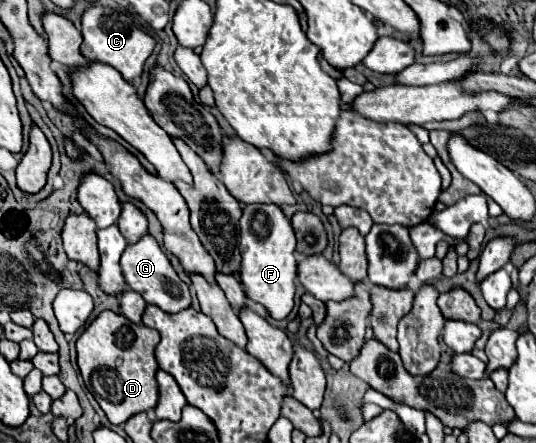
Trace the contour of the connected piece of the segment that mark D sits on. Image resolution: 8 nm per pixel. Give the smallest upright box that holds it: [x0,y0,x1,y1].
[77,312,159,426]

